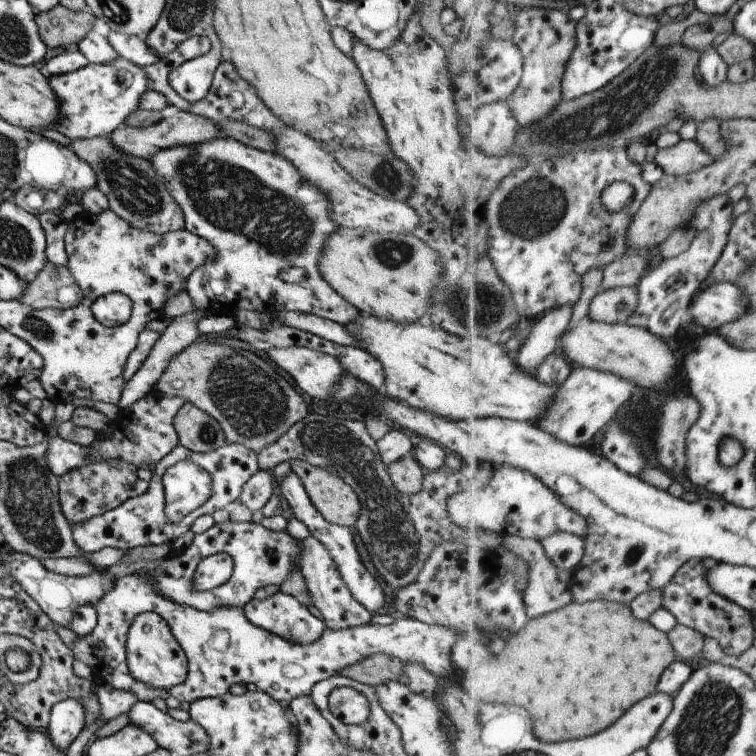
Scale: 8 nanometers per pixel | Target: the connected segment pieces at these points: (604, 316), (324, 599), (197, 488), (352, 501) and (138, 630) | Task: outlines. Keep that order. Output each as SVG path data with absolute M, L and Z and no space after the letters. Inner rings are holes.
M636 286L612 288L600 291L591 304L589 316L607 324L629 322L639 305L640 290Z
M308 536L302 540L299 568L304 577L310 600L321 612L326 629L344 630L371 623L370 612L360 605L356 598L353 598L348 586L345 586L336 564L332 562L328 550L316 536Z
M180 460L170 466L164 472L162 482L166 498L166 518L170 522L180 522L186 514L208 502L208 498L212 496L212 476L192 460Z
M295 459L289 464L300 478L311 504L327 522L354 528L362 506L356 492L346 482L308 462Z
M153 611L134 618L127 635L126 666L134 680L157 689L169 689L185 682L189 670L188 660L180 644L172 635L168 624Z

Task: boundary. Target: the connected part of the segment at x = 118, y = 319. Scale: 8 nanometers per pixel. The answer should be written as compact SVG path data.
M112 293L98 298L92 304L92 313L106 327L122 326L131 316L132 302L128 296Z

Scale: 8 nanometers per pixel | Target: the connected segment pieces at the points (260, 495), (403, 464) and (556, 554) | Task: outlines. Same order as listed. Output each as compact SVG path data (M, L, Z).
M258 471L244 484L238 501L250 512L263 510L274 492L274 479L270 471Z
M412 454L388 466L390 480L399 494L412 496L422 490L424 472L420 466Z
M568 532L552 534L544 538L542 544L550 559L562 571L576 570L587 552L587 540Z

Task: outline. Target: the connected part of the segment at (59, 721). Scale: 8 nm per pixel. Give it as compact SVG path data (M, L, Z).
M76 698L60 700L52 706L46 733L58 750L66 752L86 725L86 710Z

